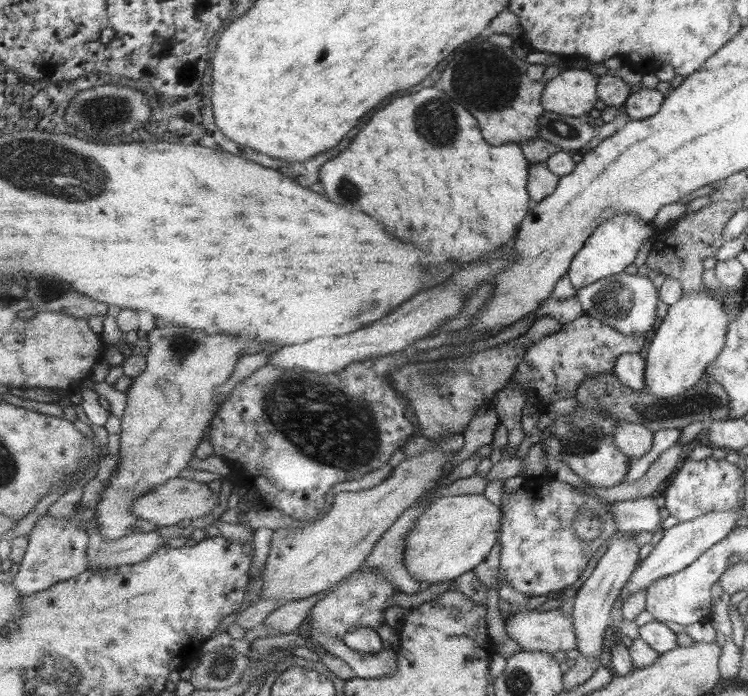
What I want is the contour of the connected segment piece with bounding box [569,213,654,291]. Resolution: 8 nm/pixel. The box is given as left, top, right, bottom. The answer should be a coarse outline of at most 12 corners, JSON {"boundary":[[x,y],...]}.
{"boundary":[[638,213],[598,226],[572,264],[577,290],[630,266],[654,228]]}

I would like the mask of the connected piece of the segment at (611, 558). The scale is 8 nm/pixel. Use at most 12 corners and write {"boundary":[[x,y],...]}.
{"boundary":[[634,534],[609,544],[576,594],[580,654],[602,657],[614,602],[637,567]]}

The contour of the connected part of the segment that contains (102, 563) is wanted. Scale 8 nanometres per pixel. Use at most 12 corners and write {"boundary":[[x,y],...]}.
{"boundary":[[90,528],[90,568],[140,564],[166,547],[155,531],[110,540]]}

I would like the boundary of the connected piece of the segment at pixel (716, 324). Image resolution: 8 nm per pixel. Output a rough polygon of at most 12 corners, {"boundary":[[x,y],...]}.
{"boundary":[[708,290],[683,294],[650,337],[645,391],[685,394],[725,346]]}

